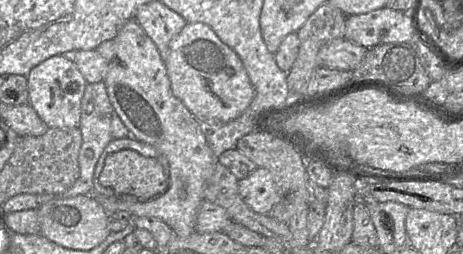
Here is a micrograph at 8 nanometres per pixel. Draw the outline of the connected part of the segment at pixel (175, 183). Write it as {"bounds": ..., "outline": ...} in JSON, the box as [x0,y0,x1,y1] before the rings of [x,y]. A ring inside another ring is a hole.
{"bounds":[92,19,218,238],"outline":[[[135,19],[128,20],[114,38],[116,53],[104,79],[109,100],[134,139],[154,147],[168,162],[169,186],[157,198],[144,201],[131,195],[104,196],[92,193],[108,215],[125,211],[157,218],[181,238],[196,231],[196,217],[204,200],[206,181],[218,161],[210,149],[204,126],[173,94],[164,61],[152,39]]]}

